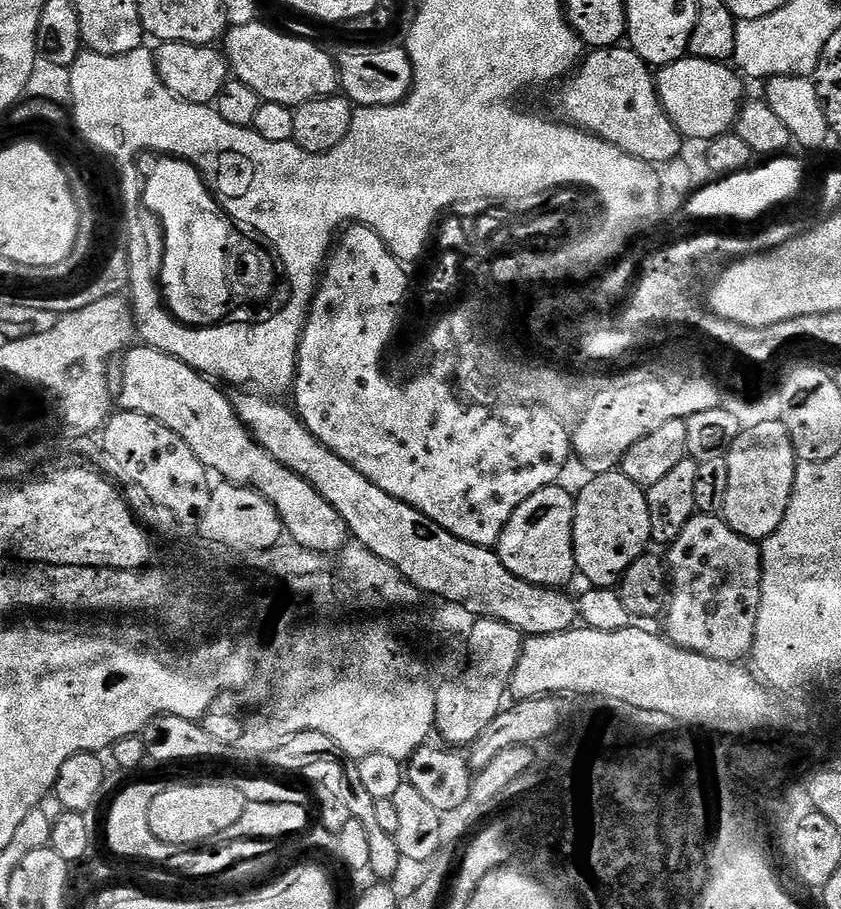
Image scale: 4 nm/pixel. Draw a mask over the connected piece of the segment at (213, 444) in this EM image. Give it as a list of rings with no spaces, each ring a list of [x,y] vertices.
[[[147,346],[127,349],[120,362],[120,392],[118,388],[114,400],[123,411],[137,412],[146,418],[154,418],[154,422],[162,422],[166,430],[174,430],[174,434],[178,434],[178,438],[182,438],[182,442],[186,442],[186,446],[194,450],[194,454],[204,463],[209,473],[216,475],[217,472],[221,481],[243,484],[245,488],[252,488],[262,494],[280,515],[287,539],[293,540],[298,546],[319,554],[336,554],[349,543],[350,533],[338,510],[334,510],[334,506],[330,506],[330,502],[326,502],[326,498],[322,498],[322,494],[318,494],[318,490],[310,486],[310,482],[306,482],[297,472],[278,462],[254,439],[247,424],[238,418],[235,403],[230,396],[228,400],[227,394],[223,392],[225,389],[219,383],[213,382],[203,372],[194,370],[177,356]]]

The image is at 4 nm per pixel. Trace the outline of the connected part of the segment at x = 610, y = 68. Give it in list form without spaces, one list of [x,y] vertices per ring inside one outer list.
[[[617,46],[589,51],[580,61],[575,73],[567,77],[564,86],[560,108],[564,111],[563,119],[572,127],[582,128],[591,136],[599,136],[600,139],[618,146],[626,154],[653,166],[665,166],[681,155],[682,137],[662,106],[653,69],[631,47]]]

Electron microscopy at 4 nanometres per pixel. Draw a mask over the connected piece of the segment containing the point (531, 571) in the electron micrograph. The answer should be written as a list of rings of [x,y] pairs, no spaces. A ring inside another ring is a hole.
[[[560,487],[543,488],[538,490],[538,494],[530,494],[530,498],[514,510],[510,522],[506,522],[494,549],[510,574],[532,584],[568,586],[564,584],[570,583],[572,576],[577,575],[572,541],[576,497],[571,491],[568,493]]]

